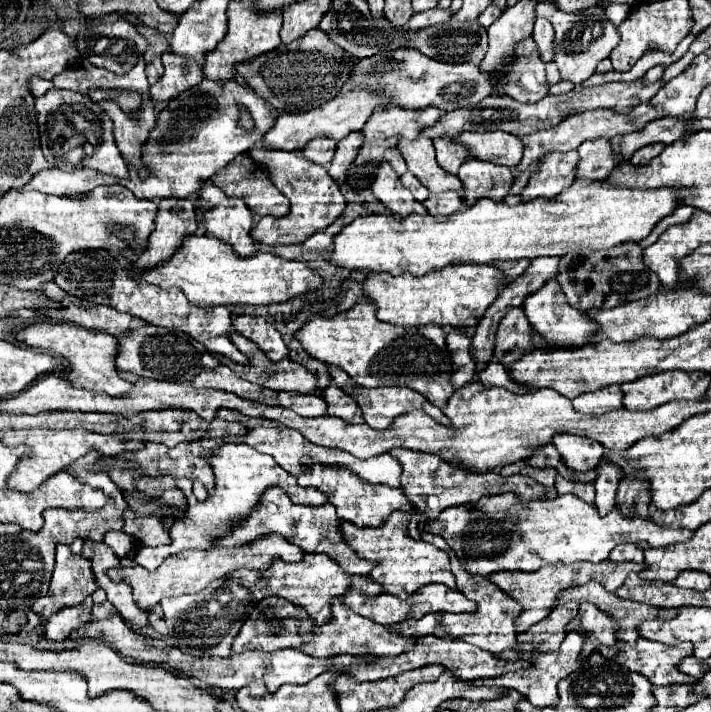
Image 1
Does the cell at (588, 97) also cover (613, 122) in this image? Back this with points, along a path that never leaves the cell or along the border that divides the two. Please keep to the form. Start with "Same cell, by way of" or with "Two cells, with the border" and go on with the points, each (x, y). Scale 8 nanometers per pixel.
Two cells, with the border (559, 124), (567, 116), (589, 110), (611, 109), (615, 112), (627, 113), (628, 111), (633, 111), (633, 108), (636, 108), (638, 105), (648, 103)

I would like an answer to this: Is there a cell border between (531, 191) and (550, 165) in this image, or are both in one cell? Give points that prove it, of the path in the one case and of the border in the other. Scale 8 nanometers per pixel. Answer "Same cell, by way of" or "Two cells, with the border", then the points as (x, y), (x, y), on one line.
Same cell, by way of (538, 179)

